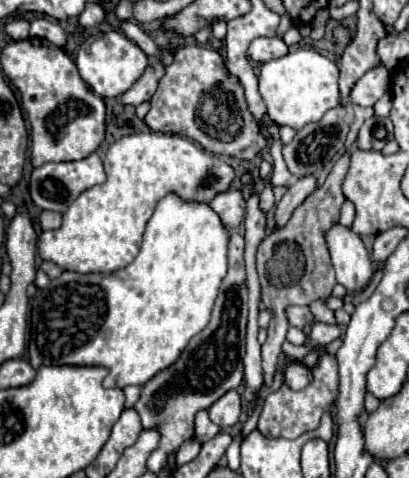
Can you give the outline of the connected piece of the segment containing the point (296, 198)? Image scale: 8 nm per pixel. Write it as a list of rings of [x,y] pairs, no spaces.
[[[306,175],[300,177],[296,181],[292,181],[292,185],[288,187],[286,195],[282,197],[282,201],[276,207],[276,225],[284,227],[286,221],[290,219],[292,211],[316,189],[316,177],[314,175]]]

